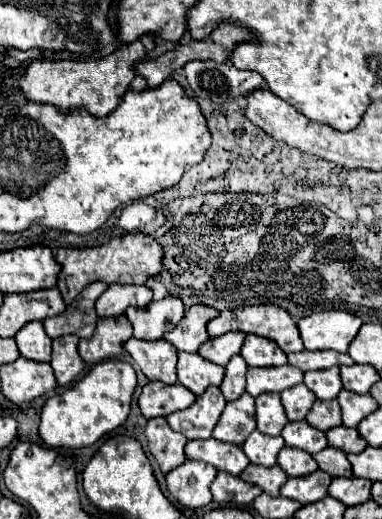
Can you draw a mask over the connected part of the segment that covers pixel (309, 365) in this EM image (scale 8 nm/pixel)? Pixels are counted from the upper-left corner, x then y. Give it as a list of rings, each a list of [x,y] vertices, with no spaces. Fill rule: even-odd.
[[[317,350],[317,352],[297,352],[289,354],[289,364],[307,372],[307,370],[325,370],[331,366],[351,366],[353,360],[347,354],[335,352],[335,350]]]

